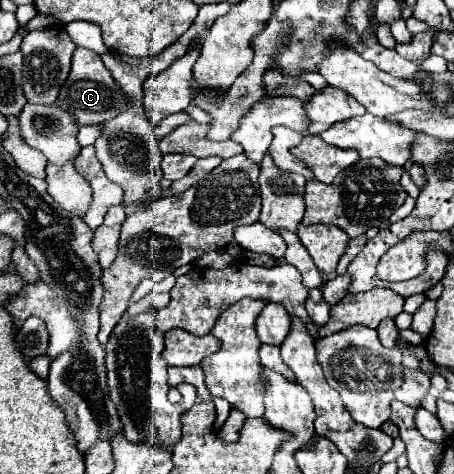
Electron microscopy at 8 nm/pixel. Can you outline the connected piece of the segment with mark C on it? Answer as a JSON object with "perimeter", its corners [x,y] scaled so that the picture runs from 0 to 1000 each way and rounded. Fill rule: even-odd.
{"perimeter":[[[172,99],[159,120],[159,150],[154,150],[145,175],[137,179],[123,217],[141,234],[159,238],[167,247],[172,264],[207,264],[207,259],[229,259],[229,255],[251,251],[251,243],[260,243],[260,234],[278,234],[278,226],[286,222],[286,209],[260,184],[251,162],[242,158],[242,150],[229,141],[220,116],[189,99]]]}

